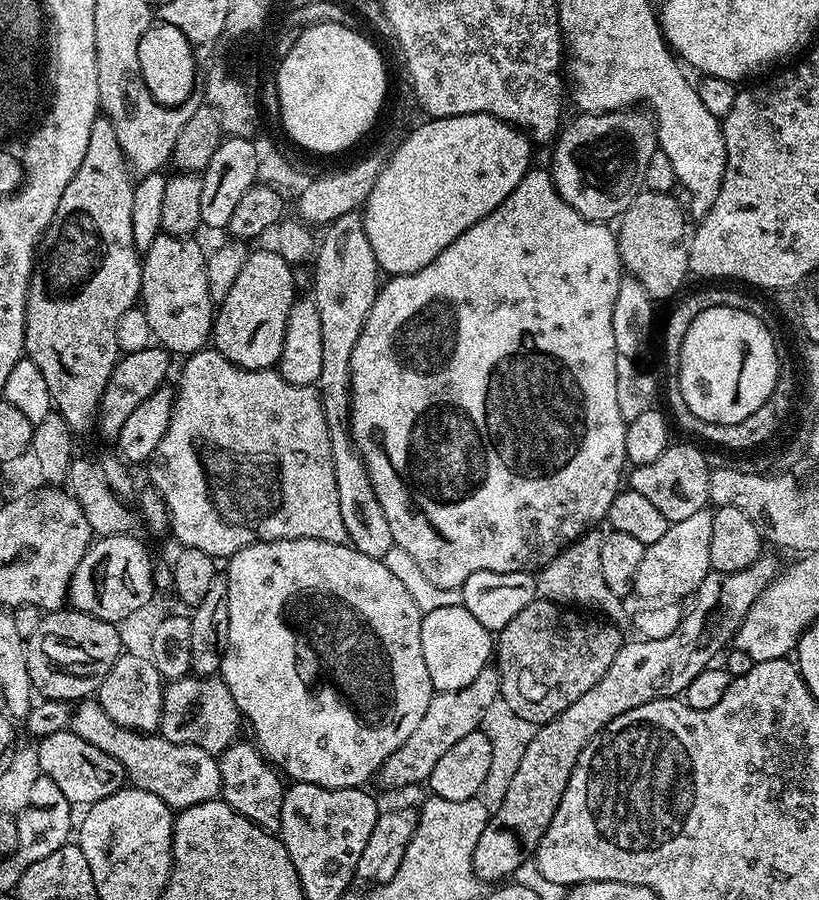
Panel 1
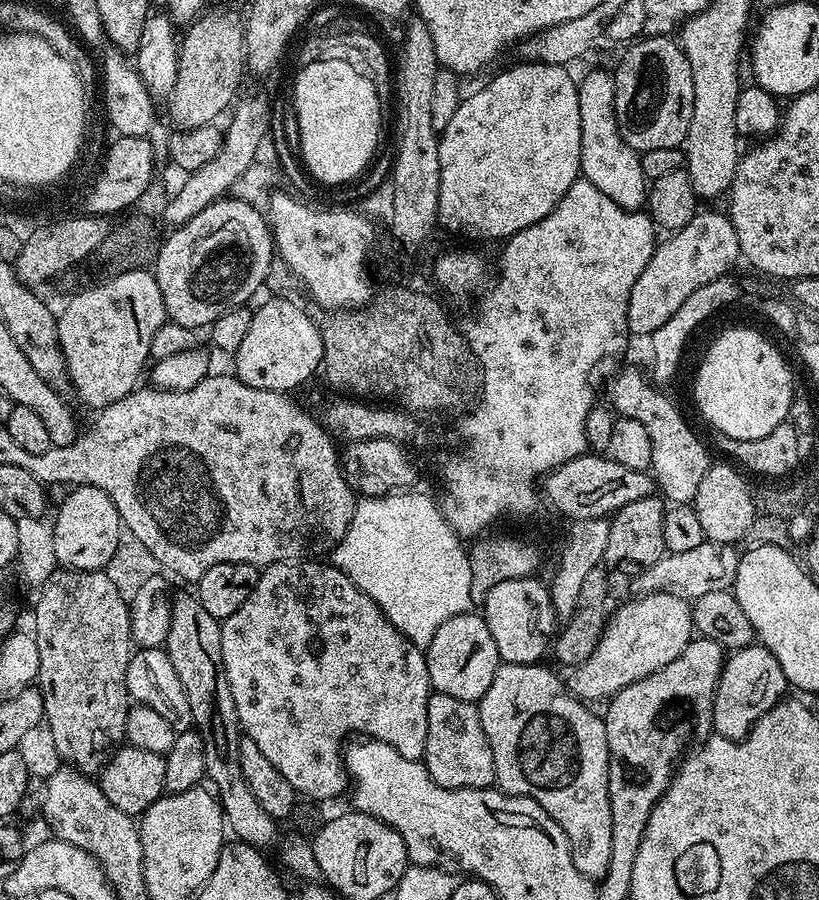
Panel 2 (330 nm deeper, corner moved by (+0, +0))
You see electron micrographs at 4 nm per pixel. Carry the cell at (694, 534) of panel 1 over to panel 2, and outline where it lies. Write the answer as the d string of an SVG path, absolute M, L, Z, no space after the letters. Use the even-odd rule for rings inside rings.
M646 592L635 598L607 617L597 648L571 673L572 677L567 677L568 690L576 699L607 701L626 686L674 662L694 639L692 606L684 597L674 592Z

